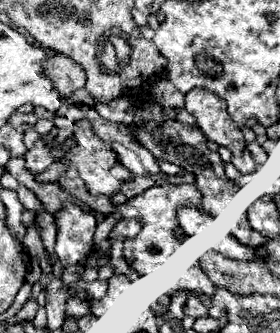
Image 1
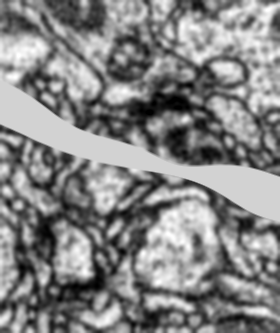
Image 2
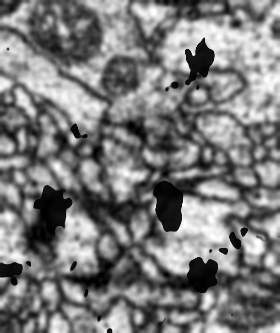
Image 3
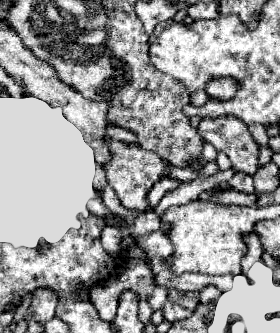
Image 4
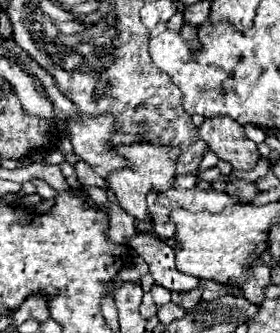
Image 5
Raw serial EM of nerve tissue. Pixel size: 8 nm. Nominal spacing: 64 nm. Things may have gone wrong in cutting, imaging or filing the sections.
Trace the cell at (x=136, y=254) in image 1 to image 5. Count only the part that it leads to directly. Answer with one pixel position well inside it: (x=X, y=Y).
(x=217, y=247)

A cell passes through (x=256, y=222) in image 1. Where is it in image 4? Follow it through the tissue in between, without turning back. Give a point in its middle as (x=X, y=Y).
(x=279, y=237)

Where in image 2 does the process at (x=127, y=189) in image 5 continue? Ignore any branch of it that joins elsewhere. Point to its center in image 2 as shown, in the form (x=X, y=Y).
(x=110, y=187)

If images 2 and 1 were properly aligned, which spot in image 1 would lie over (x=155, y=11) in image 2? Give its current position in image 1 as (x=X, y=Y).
(x=136, y=1)

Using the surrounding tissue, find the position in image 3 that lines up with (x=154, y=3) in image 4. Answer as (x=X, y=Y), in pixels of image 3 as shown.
(x=151, y=5)

